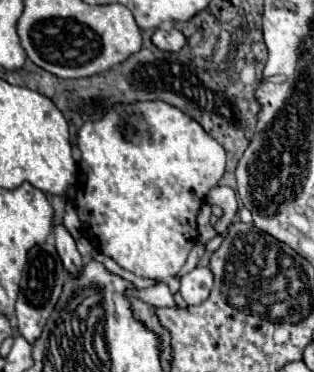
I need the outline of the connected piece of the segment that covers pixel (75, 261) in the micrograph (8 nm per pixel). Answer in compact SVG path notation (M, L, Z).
M59 224L59 226L53 228L53 234L55 234L57 252L59 252L59 256L61 256L63 264L65 264L65 268L67 268L67 272L71 272L71 274L79 272L79 268L83 268L85 260L83 260L83 256L79 254L79 250L77 250L77 246L75 246L75 240L73 240L73 236L69 234L69 230L67 230L63 224Z

